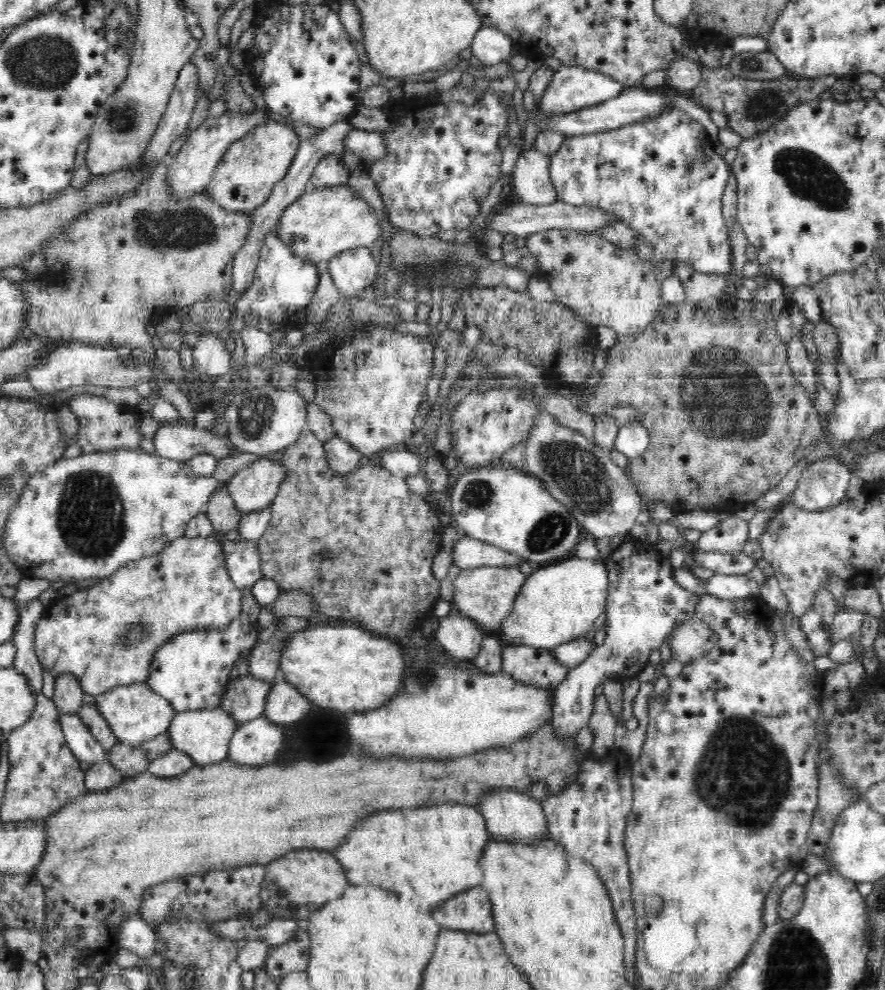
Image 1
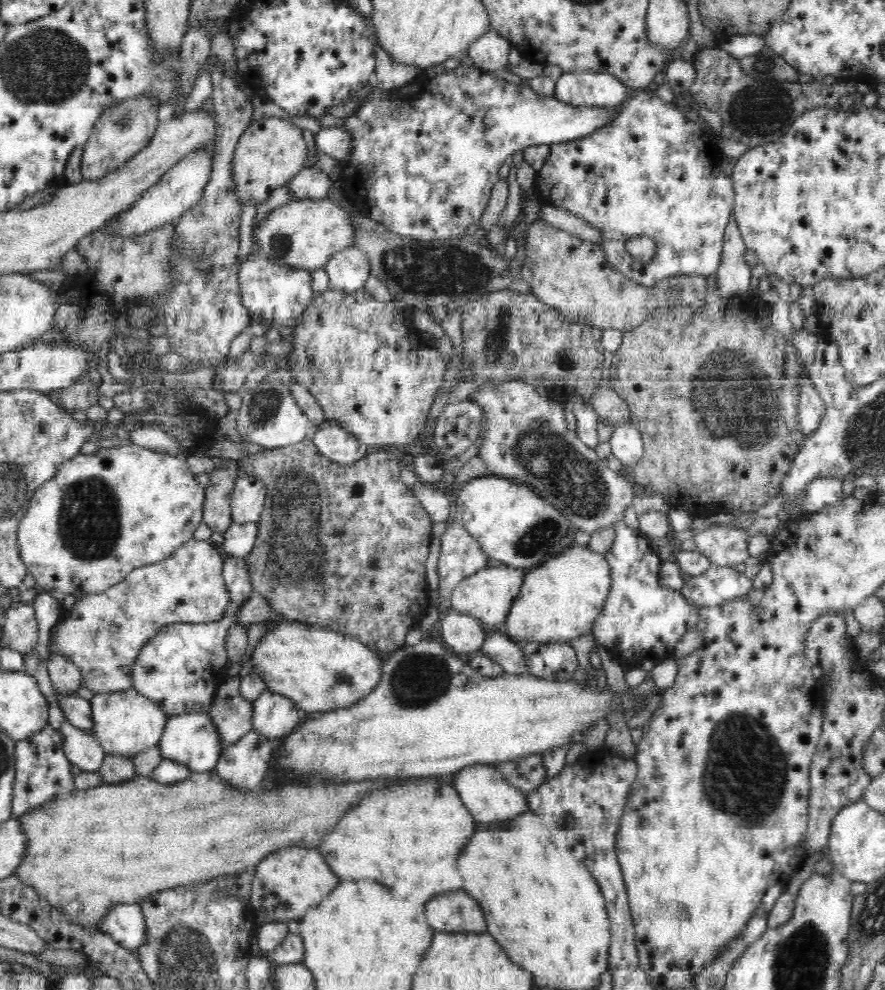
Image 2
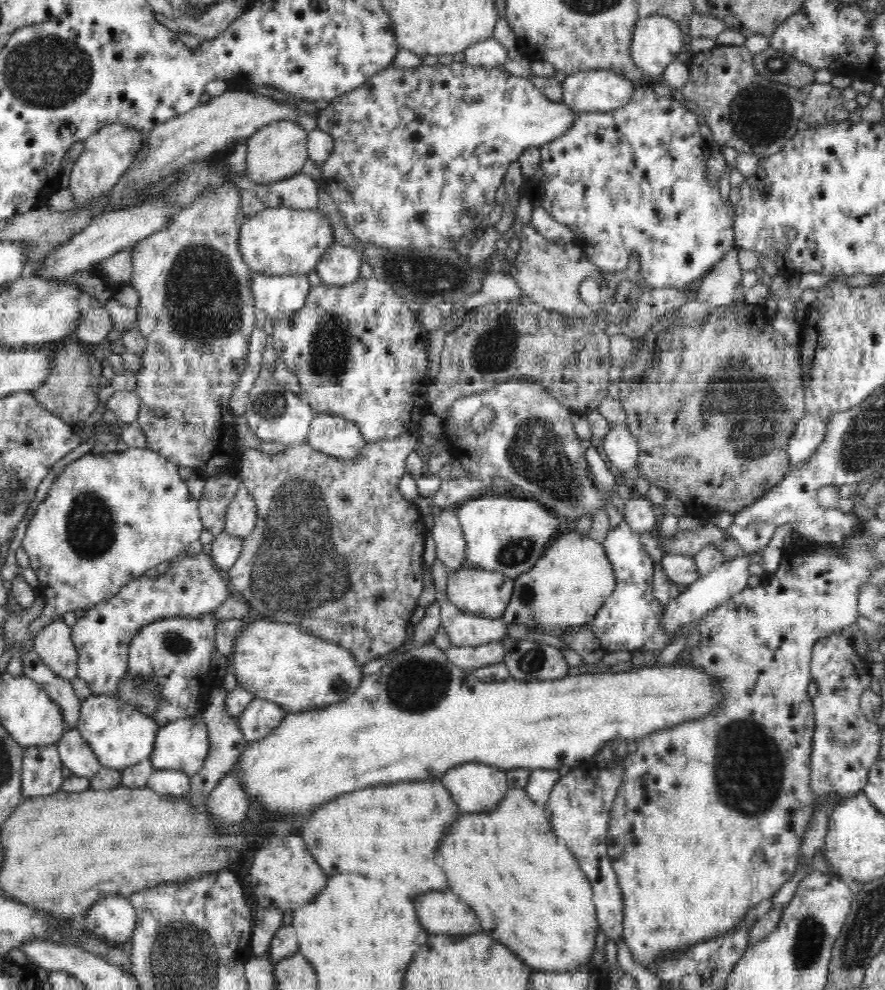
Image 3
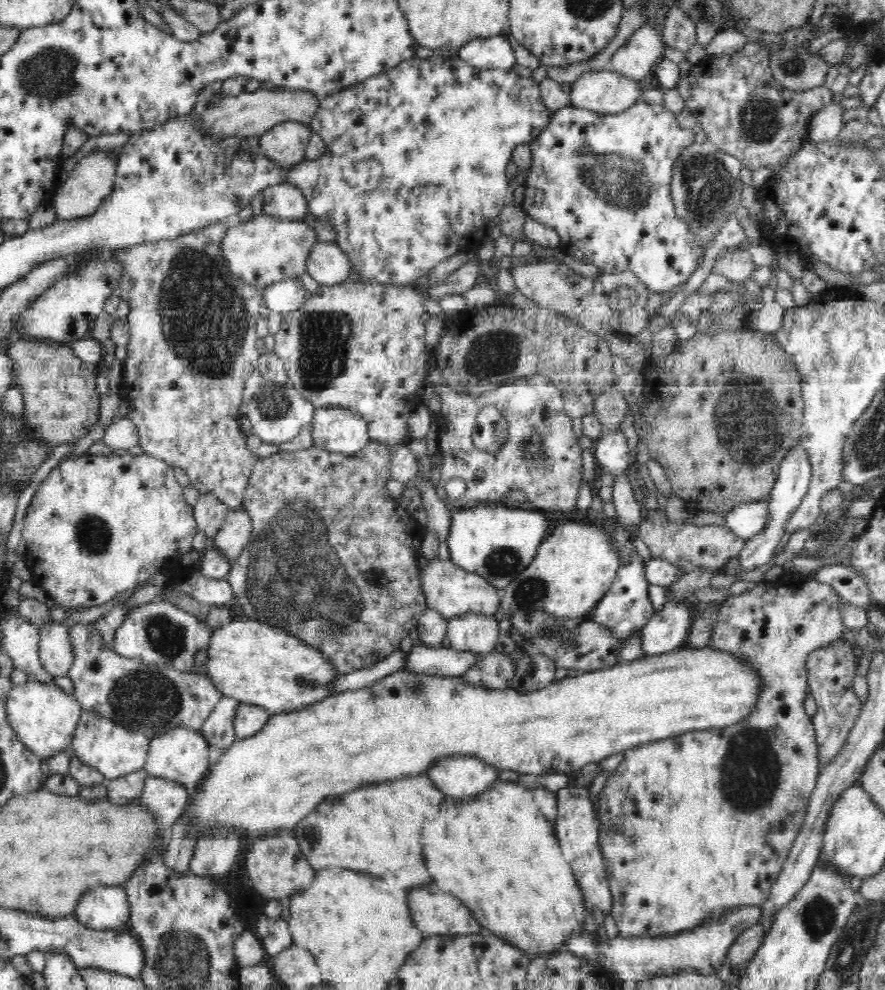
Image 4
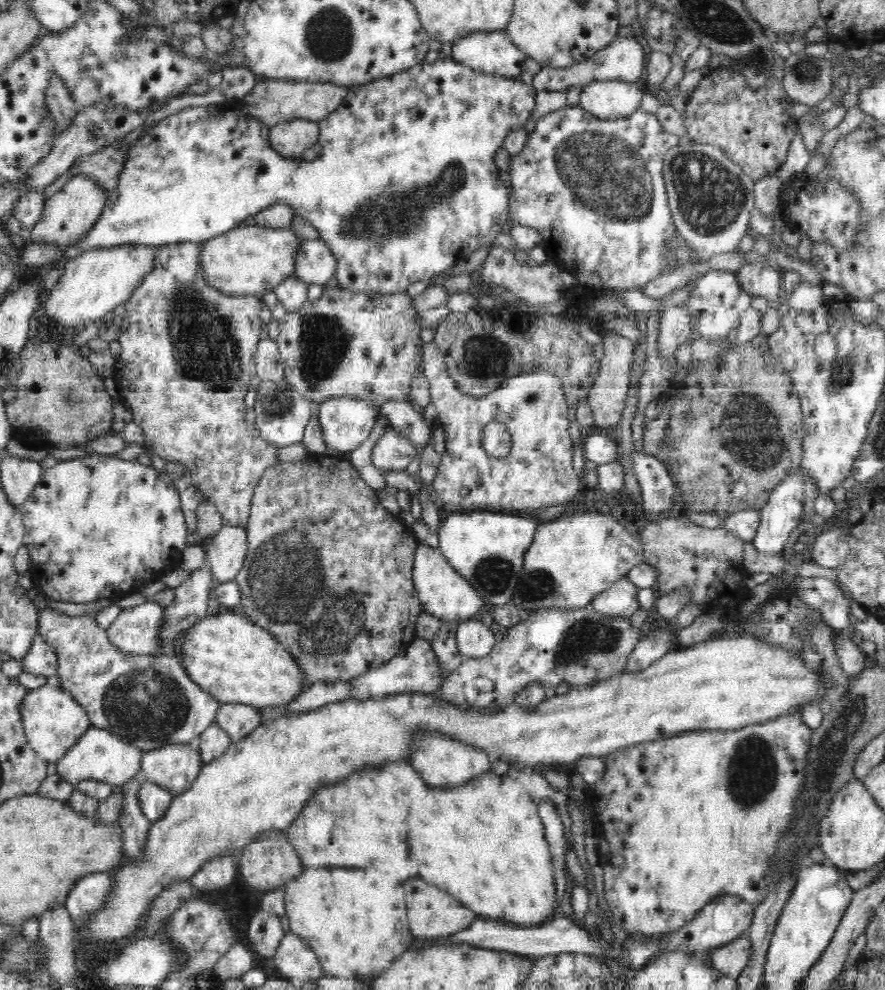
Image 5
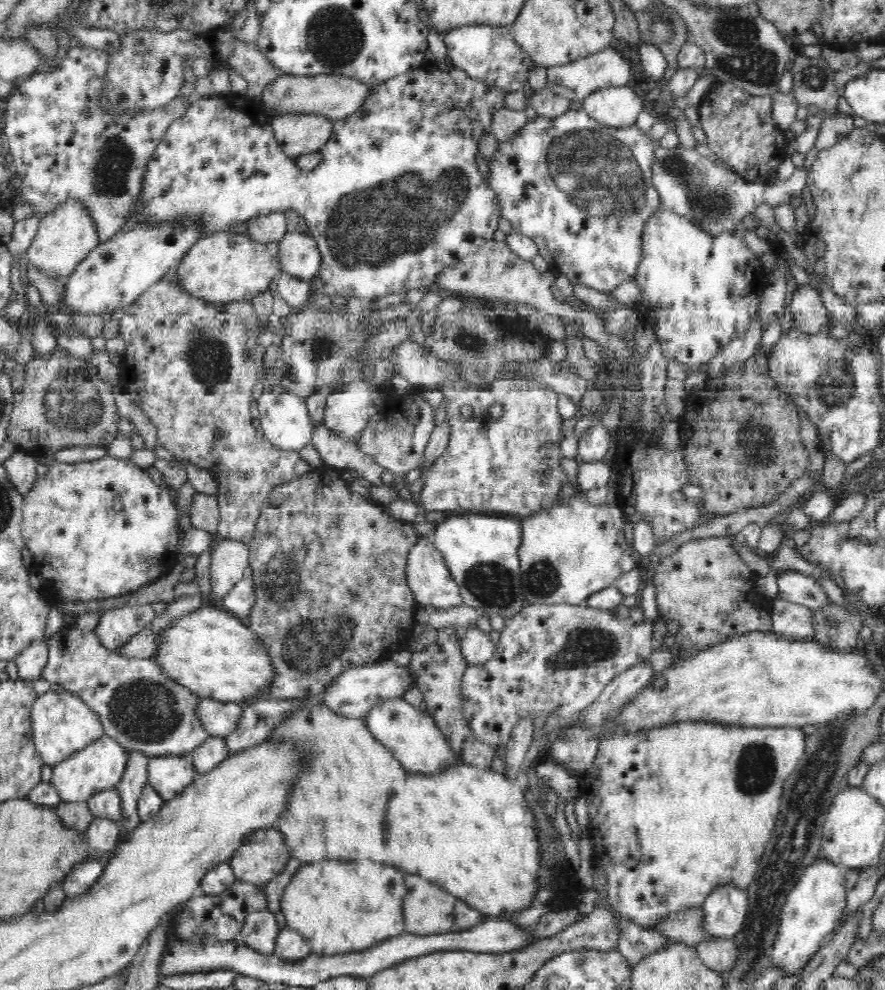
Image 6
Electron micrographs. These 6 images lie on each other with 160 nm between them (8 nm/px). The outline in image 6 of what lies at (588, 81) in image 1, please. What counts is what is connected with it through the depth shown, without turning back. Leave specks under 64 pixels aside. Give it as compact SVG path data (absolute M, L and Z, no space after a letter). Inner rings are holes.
M627 85L600 88L582 101L582 109L594 120L614 128L635 124L646 105Z

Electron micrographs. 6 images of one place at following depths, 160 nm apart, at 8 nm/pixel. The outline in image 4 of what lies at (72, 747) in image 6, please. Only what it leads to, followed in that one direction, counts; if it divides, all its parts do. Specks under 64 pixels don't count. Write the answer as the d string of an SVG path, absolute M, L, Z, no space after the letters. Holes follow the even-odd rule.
M30 681L12 684L7 690L5 702L7 722L18 738L41 759L52 757L70 749L78 726L81 704L70 693L51 684Z

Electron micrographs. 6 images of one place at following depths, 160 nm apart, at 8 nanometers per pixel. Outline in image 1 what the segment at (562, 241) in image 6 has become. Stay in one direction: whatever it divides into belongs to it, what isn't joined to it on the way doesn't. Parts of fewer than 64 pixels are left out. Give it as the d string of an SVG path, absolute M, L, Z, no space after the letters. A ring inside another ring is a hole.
M675 108L666 111L665 114L658 115L654 118L639 120L637 123L624 125L620 128L566 137L562 141L560 148L550 156L549 168L549 175L557 192L557 201L572 206L599 208L602 212L613 214L620 223L627 224L630 228L633 228L635 234L637 234L637 241L628 249L634 249L642 259L664 261L677 257L677 260L688 261L698 272L703 272L704 274L716 273L719 275L728 274L728 272L732 270L732 266L734 266L733 247L729 241L722 212L724 190L726 190L726 184L728 184L728 180L730 180L732 174L731 165L728 165L724 158L720 157L720 155L714 151L714 142L710 135L706 133L704 126L700 125L696 120L693 120L686 112Z

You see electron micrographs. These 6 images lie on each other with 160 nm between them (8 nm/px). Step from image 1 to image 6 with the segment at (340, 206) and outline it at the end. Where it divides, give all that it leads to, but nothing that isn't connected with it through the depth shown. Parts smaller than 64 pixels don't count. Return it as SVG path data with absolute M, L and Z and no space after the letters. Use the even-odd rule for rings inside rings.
M232 229L201 236L183 259L174 267L181 289L206 301L228 303L250 300L268 289L272 279L280 272L278 241L254 241L248 233L235 233Z

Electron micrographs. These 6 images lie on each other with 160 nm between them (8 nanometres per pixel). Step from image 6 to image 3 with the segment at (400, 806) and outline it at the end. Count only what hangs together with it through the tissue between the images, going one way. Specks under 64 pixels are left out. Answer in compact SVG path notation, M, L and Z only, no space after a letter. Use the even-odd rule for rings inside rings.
M509 789L500 806L494 811L484 814L462 813L462 820L458 820L458 828L454 828L450 836L446 836L446 844L442 844L442 852L438 852L438 860L442 860L442 868L446 868L446 880L450 880L450 890L458 892L458 896L462 896L462 900L466 900L466 904L470 904L474 912L478 912L478 920L482 920L484 932L490 934L494 941L506 946L522 962L531 966L533 970L548 971L550 974L566 974L568 971L584 968L588 958L592 956L596 944L594 942L596 932L600 932L599 919L594 912L597 906L592 902L593 886L582 872L582 862L578 862L571 854L570 846L566 846L566 842L554 834L552 822L546 818L543 805L534 802L524 789Z

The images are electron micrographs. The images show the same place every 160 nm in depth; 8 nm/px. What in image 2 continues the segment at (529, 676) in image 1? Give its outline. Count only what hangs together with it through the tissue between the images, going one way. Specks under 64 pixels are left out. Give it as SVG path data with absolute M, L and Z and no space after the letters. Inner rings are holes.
M490 633L478 652L504 667L508 674L527 674L523 649L506 634Z

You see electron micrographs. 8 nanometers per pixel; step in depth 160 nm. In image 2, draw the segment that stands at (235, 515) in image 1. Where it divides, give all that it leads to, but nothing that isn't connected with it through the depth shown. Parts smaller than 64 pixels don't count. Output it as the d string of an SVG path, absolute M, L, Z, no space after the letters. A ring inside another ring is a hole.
M214 460L210 482L205 487L203 523L214 533L224 533L233 523L231 519L231 492L239 476L239 465L234 460Z

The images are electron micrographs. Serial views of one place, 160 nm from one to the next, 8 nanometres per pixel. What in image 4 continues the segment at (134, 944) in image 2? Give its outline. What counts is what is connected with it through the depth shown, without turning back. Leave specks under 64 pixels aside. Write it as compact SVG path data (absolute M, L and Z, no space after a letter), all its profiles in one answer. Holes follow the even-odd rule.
M98 887L90 891L72 914L86 928L116 931L126 927L131 909L125 888Z

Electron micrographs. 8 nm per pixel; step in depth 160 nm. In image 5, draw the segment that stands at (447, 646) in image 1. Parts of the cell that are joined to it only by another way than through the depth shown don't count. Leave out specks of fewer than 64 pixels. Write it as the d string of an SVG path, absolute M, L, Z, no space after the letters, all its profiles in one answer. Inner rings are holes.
M468 619L455 626L457 645L464 658L488 656L496 646L494 632L481 621Z

